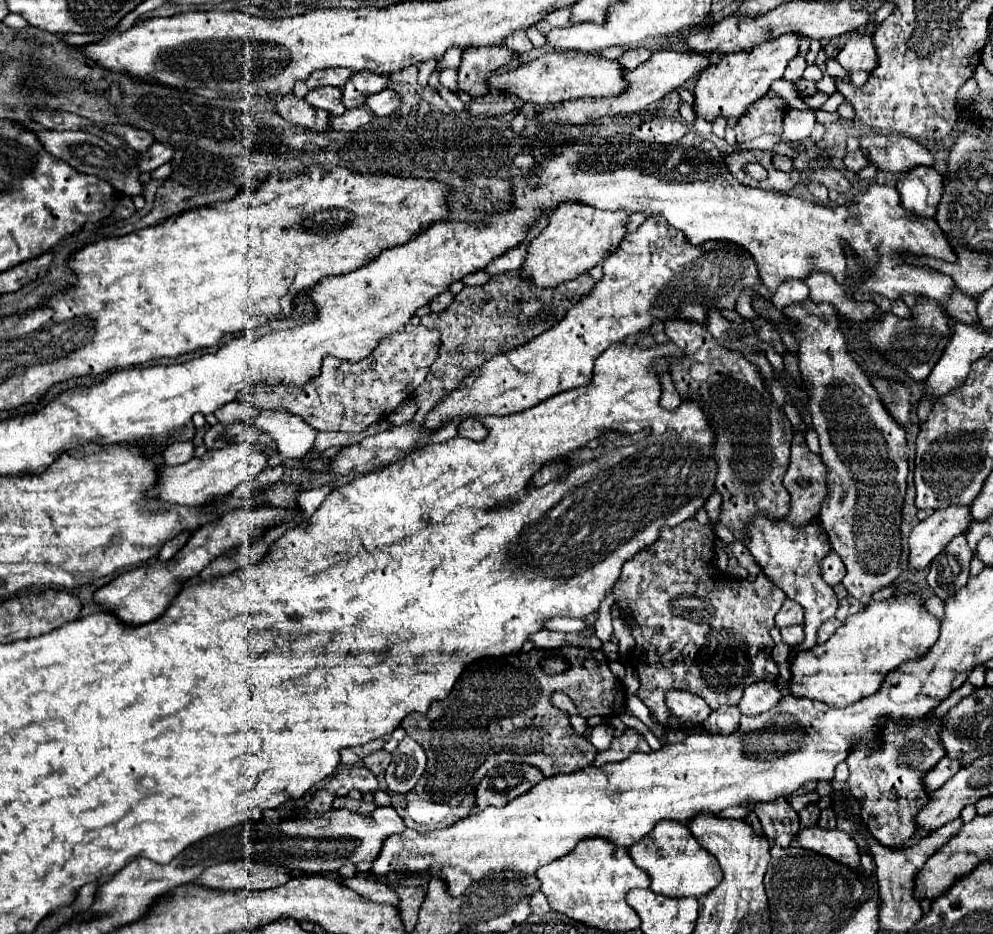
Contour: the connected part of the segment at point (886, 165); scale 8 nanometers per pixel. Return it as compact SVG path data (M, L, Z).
M879 134L863 136L861 150L867 150L867 160L883 172L907 172L915 166L933 166L933 156L917 140L897 136L897 134Z

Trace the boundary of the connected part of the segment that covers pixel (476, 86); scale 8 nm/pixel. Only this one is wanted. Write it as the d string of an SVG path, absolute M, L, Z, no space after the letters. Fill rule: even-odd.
M503 46L465 50L463 62L459 66L457 92L467 92L473 98L489 94L487 78L493 72L497 72L505 62L509 62L511 56L513 56L513 52Z

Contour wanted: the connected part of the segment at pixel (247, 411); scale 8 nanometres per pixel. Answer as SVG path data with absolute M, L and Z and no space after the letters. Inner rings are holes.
M233 400L233 402L221 406L221 408L215 412L217 420L223 422L223 424L253 420L257 414L259 414L259 408L255 408L255 406L247 404L247 402L241 402L241 400Z

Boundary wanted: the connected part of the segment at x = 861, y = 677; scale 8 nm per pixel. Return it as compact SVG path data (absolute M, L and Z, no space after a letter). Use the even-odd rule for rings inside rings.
M907 594L869 602L863 612L851 614L827 642L795 654L789 692L795 698L819 700L827 706L851 706L859 698L875 694L883 678L899 664L921 658L937 638L939 620L923 608L921 596Z

